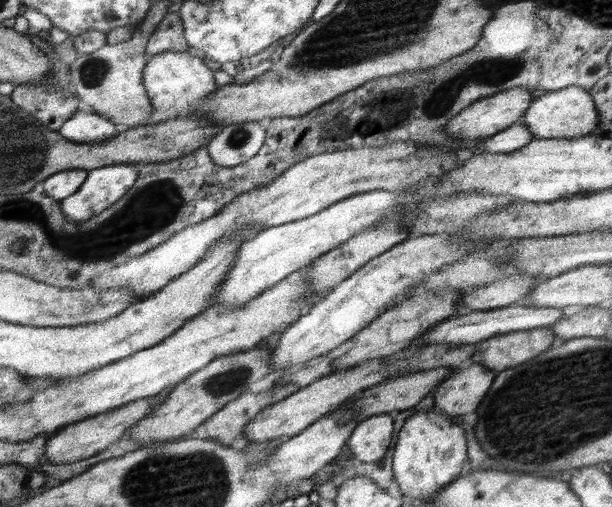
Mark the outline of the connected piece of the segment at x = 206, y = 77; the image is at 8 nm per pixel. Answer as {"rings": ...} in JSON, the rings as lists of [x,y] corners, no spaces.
{"rings":[[[166,51],[148,57],[143,80],[152,106],[156,110],[165,111],[172,118],[191,114],[197,108],[195,104],[207,98],[216,88],[214,72],[202,62],[201,58],[192,56],[188,52]]]}

